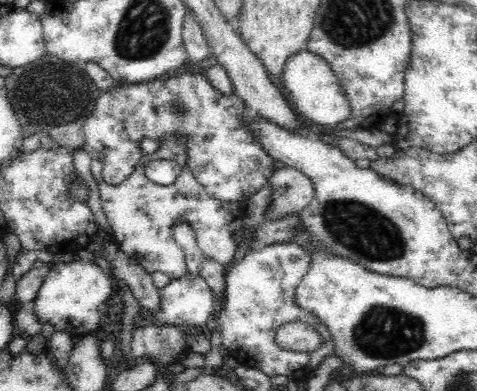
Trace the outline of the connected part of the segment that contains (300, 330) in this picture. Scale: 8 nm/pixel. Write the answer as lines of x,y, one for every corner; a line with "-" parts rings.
293,322
285,323
285,325
279,327
275,335
275,342
283,349
296,351
299,355
311,355
312,352
320,347
322,339
315,327
303,322

